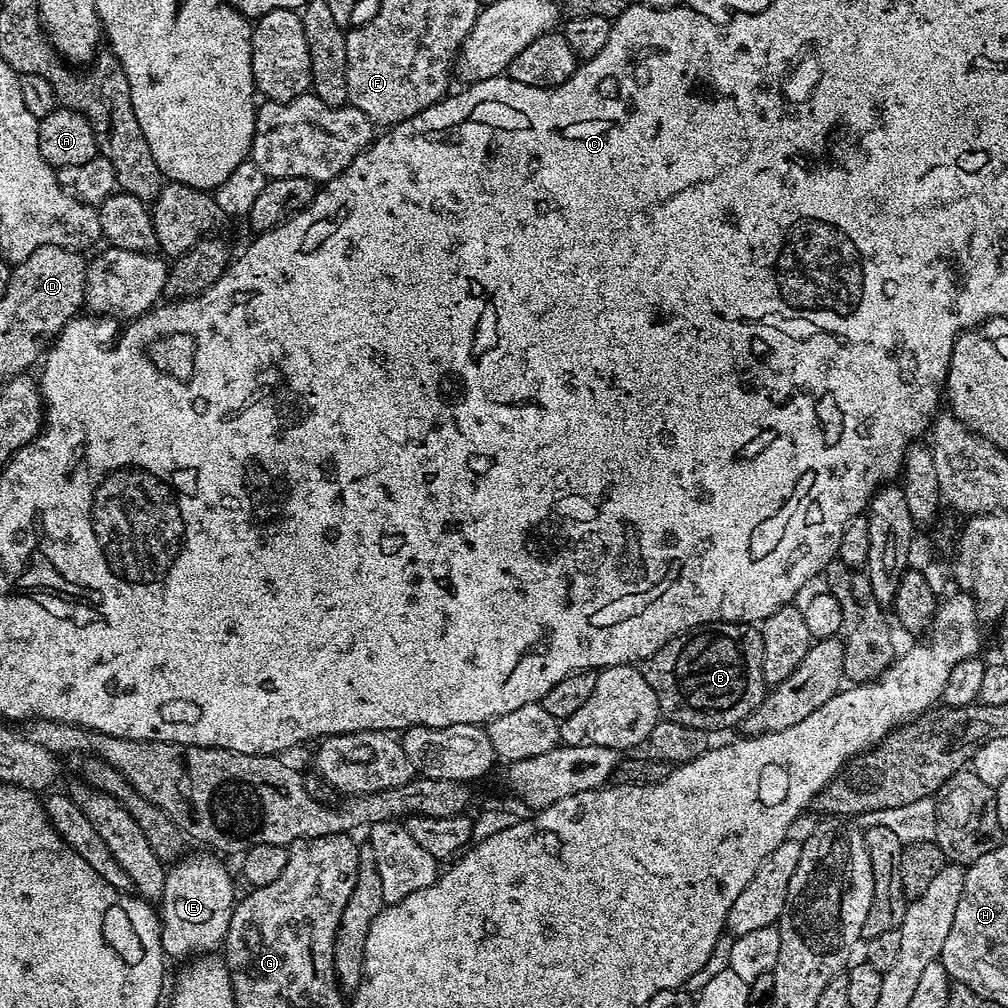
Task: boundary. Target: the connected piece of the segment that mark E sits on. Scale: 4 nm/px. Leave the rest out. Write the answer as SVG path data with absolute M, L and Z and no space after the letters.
M212 854L204 855L208 856L185 855L167 869L164 877L164 895L162 897L164 909L161 907L158 912L160 941L164 947L165 957L188 956L184 958L196 958L201 954L211 953L223 945L224 936L228 933L232 910L238 899L238 892L232 889L232 880L228 877L227 870L215 860L217 857Z

